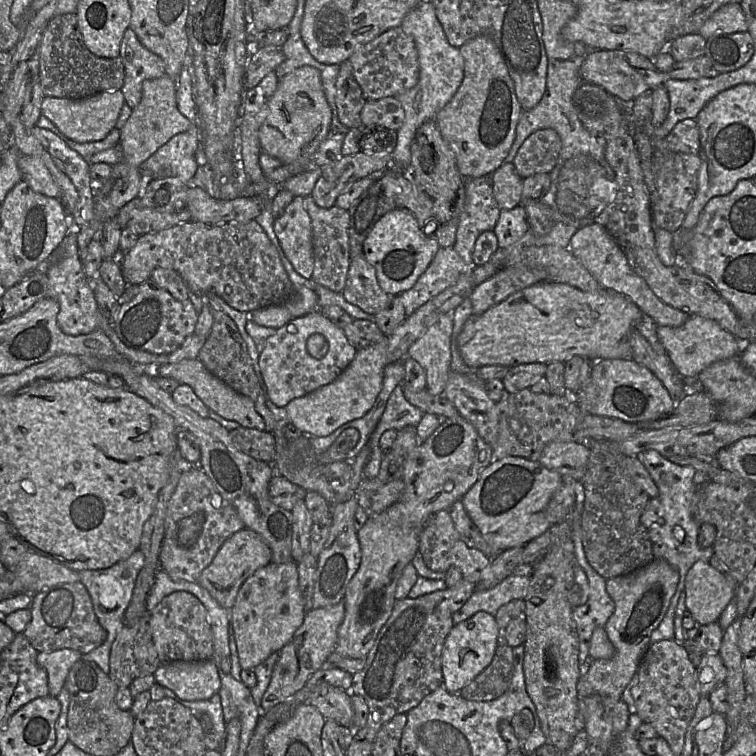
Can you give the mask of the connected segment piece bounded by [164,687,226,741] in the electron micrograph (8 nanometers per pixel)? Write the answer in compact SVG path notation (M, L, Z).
M164 687L165 697L173 698L182 703L188 708L196 717L206 715L211 723L211 730L207 731L209 734L215 734L222 741L225 738L226 723L224 720L223 706L219 693L214 694L208 700L187 701L180 699L172 690Z

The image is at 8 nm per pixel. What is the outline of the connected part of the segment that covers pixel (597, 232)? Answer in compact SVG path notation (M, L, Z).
M591 223L576 229L569 242L569 250L593 275L600 287L615 291L634 302L644 314L649 315L657 325L678 327L683 325L687 313L662 301L629 265L625 253L609 232L597 223Z

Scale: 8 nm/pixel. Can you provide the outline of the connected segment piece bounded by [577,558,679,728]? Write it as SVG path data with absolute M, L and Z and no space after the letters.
M654 558L647 565L623 576L616 576L606 580L606 592L614 601L615 610L606 622L605 632L615 648L615 654L610 659L589 660L585 665L577 683L579 698L578 724L582 728L581 701L593 693L609 696L614 699L622 699L622 693L637 672L639 663L649 647L650 636L659 626L668 610L670 601L675 593L679 581L679 572L664 559Z

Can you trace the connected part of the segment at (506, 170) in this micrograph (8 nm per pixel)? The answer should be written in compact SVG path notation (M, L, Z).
M512 162L503 163L493 173L493 196L500 208L512 209L521 204L523 179Z

